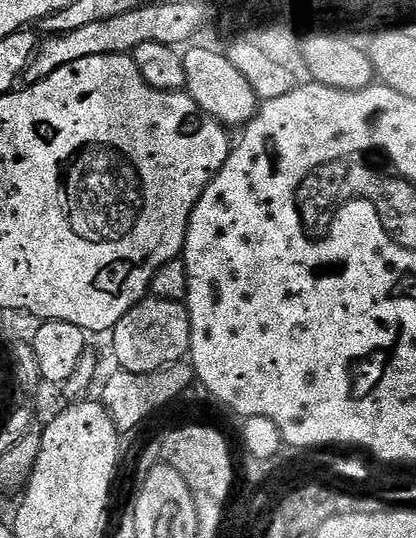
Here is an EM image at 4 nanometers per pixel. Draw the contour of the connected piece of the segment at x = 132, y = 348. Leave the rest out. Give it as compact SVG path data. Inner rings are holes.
M144 298L140 304L113 330L115 336L115 356L119 359L118 367L124 372L156 372L159 368L168 368L171 364L180 363L191 350L191 314L187 311L186 303L178 304L168 300Z

